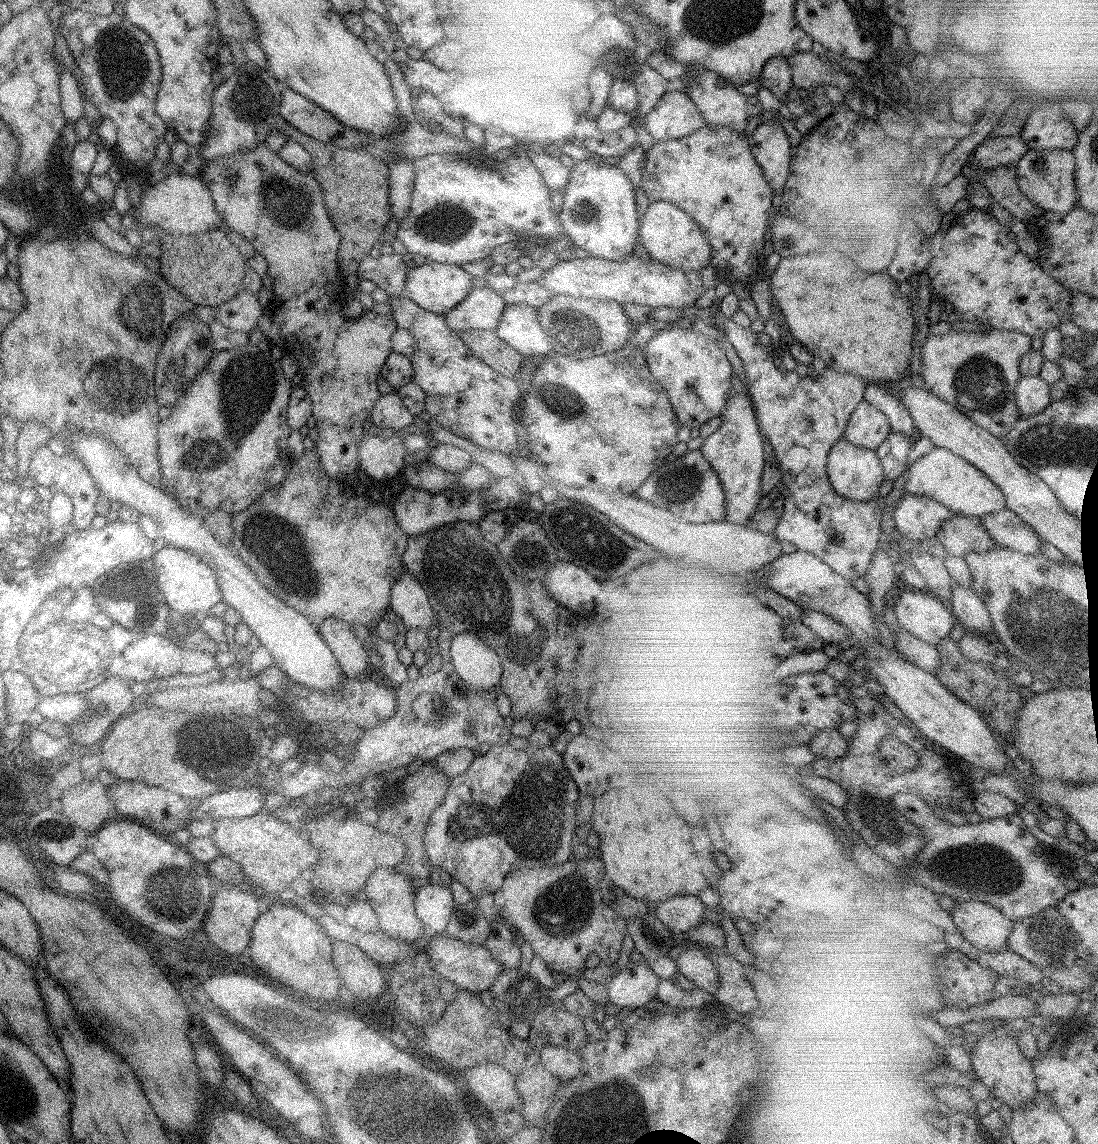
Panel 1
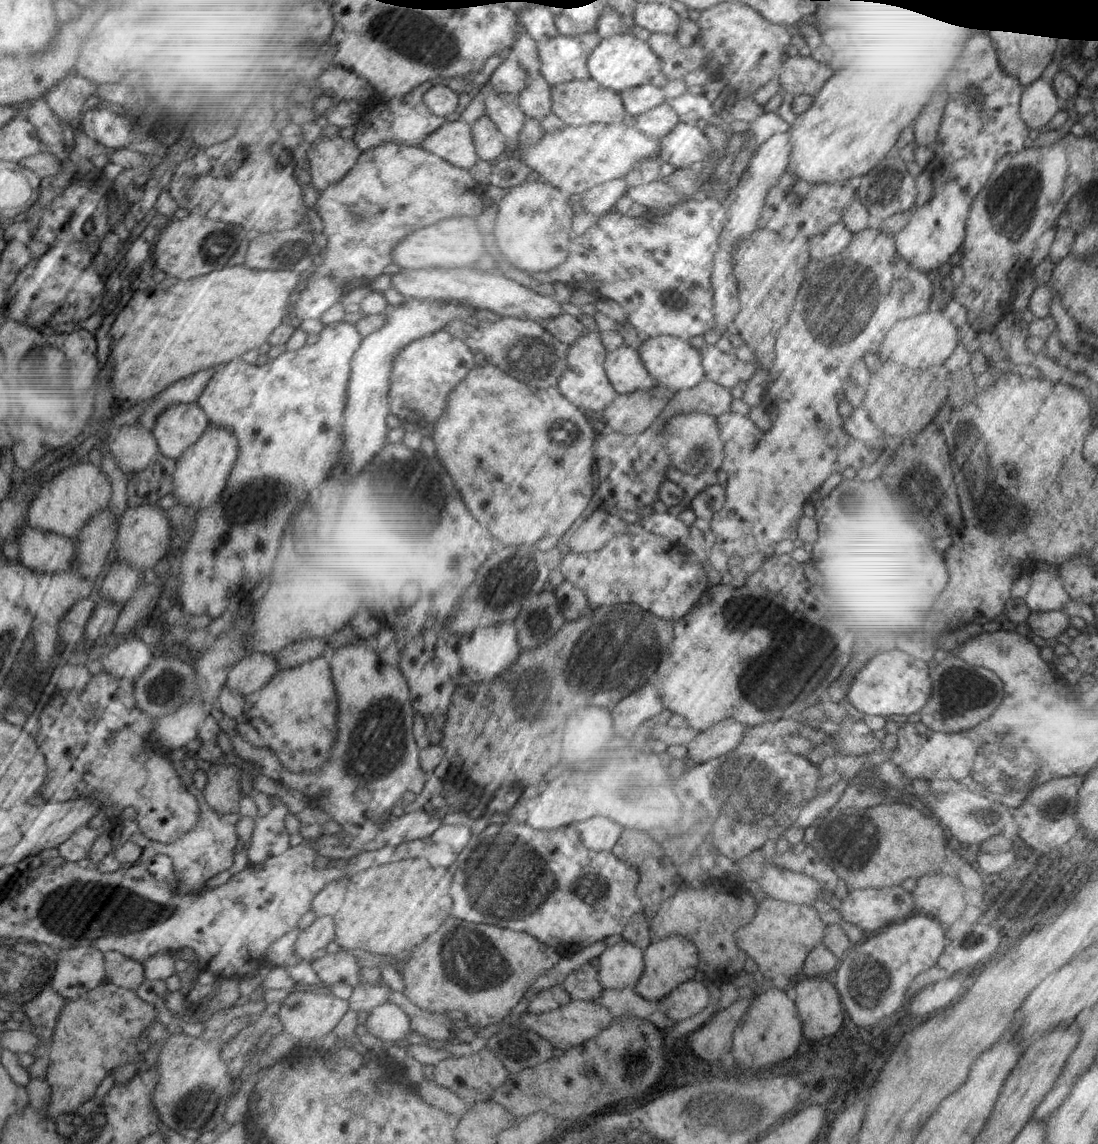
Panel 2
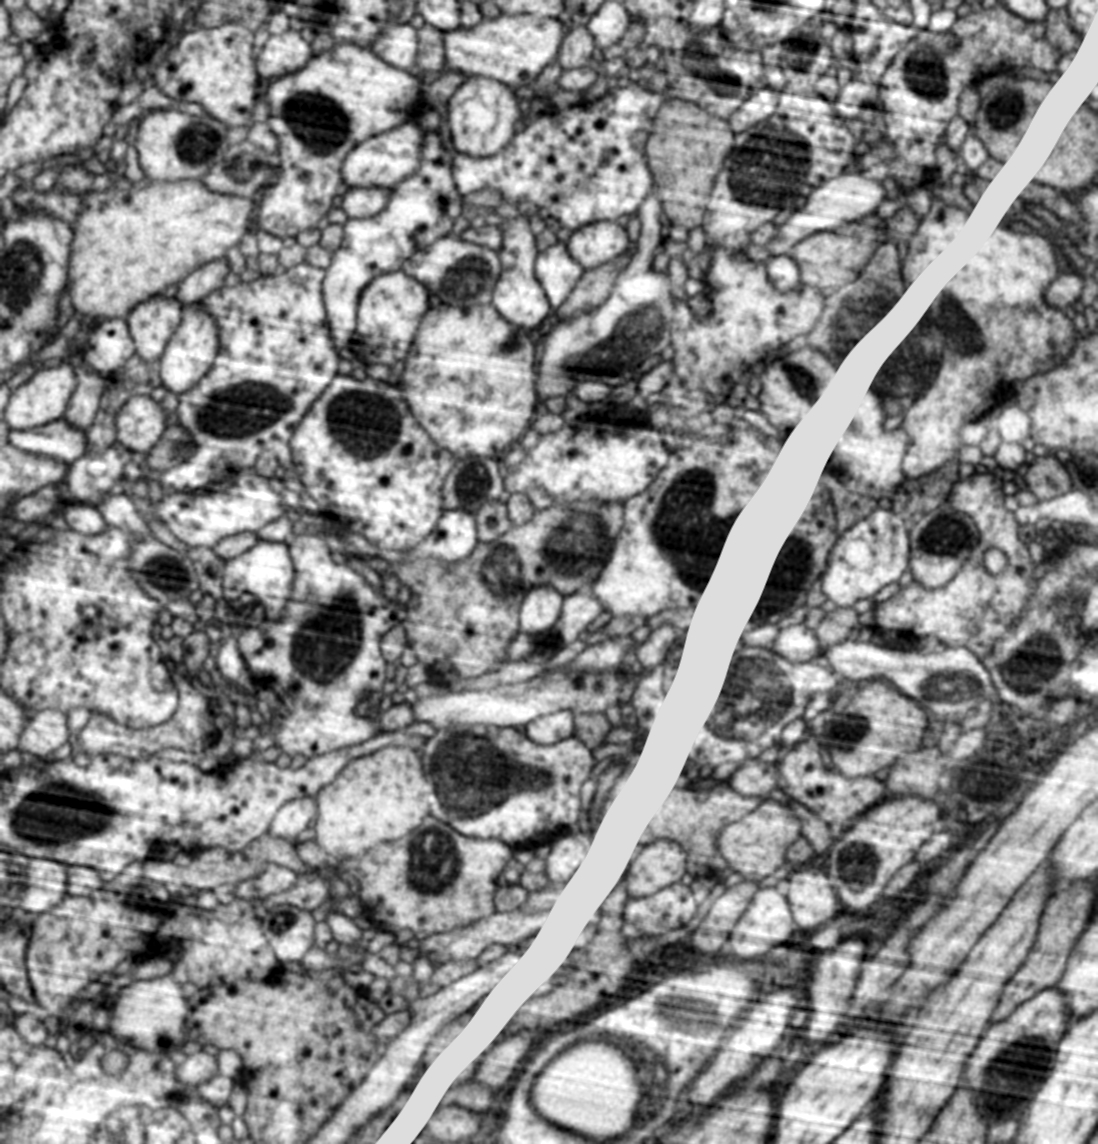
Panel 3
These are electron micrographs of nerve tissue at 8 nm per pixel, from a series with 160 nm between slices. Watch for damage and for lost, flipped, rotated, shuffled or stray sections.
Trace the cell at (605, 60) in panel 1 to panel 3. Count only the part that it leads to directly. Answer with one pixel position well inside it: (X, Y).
(431, 56)

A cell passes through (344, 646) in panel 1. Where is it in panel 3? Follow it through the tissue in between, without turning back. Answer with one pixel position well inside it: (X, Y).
(652, 652)

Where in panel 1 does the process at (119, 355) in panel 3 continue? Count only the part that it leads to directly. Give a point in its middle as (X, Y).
(893, 455)

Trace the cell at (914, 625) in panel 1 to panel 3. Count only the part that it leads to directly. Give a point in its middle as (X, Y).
(83, 519)

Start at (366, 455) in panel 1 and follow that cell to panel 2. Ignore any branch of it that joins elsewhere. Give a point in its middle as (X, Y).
(673, 529)

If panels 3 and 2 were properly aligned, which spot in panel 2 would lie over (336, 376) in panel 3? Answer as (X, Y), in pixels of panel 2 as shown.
(375, 438)

